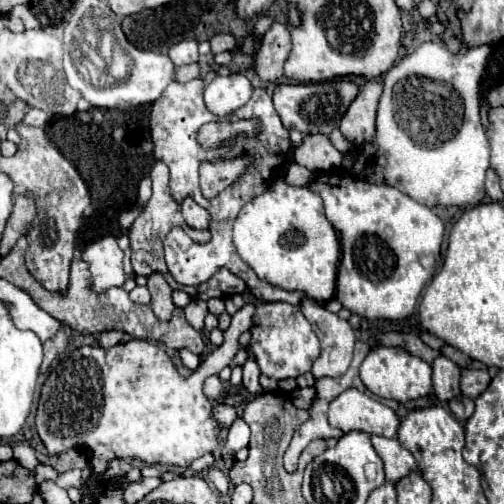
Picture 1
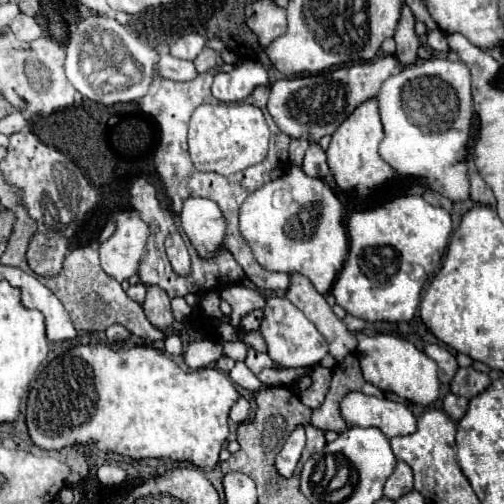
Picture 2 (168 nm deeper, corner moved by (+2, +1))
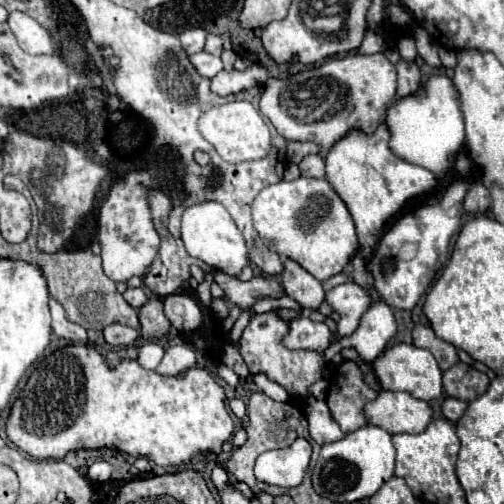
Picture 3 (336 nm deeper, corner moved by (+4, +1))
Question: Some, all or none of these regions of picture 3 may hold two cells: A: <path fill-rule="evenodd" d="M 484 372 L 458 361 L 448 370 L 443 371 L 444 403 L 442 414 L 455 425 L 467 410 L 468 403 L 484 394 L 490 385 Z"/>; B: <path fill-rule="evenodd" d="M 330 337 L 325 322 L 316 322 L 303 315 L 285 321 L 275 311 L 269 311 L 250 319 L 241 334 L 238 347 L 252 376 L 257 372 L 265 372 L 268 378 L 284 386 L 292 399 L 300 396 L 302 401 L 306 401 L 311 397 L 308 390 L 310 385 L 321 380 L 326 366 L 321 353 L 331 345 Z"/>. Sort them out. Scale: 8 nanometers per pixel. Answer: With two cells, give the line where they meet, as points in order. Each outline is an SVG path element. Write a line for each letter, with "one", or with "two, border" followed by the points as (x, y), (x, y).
A: two, border (444, 395), (447, 394), (463, 399), (467, 403)
B: two, border (289, 321), (287, 331), (281, 338), (281, 343), (289, 349), (309, 349), (320, 353)

